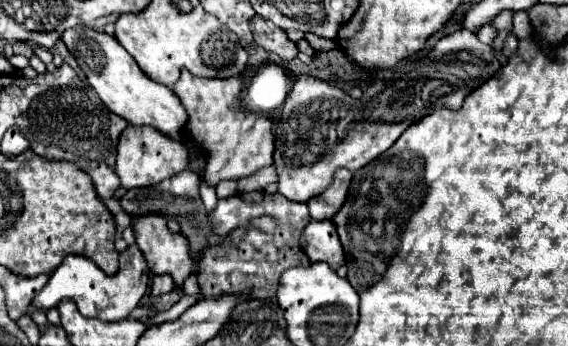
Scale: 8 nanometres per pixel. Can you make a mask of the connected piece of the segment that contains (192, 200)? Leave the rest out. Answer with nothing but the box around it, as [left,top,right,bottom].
[120,169,220,295]

